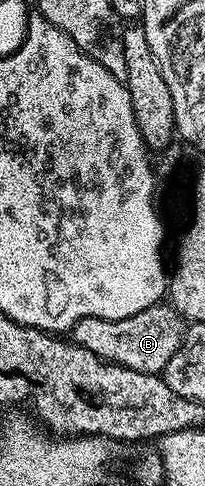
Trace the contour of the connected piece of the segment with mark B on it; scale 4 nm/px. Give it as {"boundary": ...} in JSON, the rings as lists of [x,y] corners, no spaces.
{"boundary":[[[161,301],[155,307],[142,309],[142,313],[134,313],[134,317],[82,317],[82,321],[72,326],[70,339],[82,349],[90,349],[90,353],[94,353],[99,359],[105,359],[107,363],[138,369],[138,373],[160,375],[166,369],[166,361],[174,357],[185,326],[185,320],[176,308]]]}

